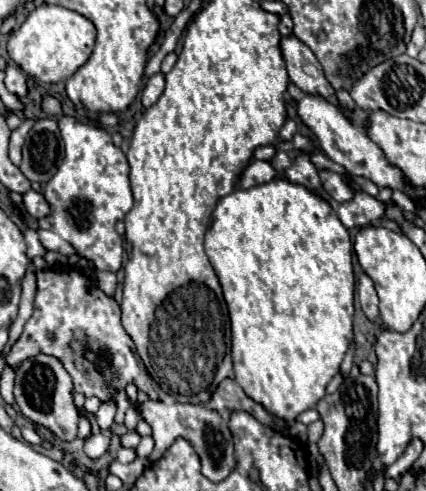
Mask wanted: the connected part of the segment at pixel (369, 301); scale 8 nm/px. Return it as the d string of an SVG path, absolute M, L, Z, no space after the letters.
M362 275L358 281L358 301L360 301L364 315L370 321L376 321L376 317L378 317L378 295L376 295L374 283L368 275Z

